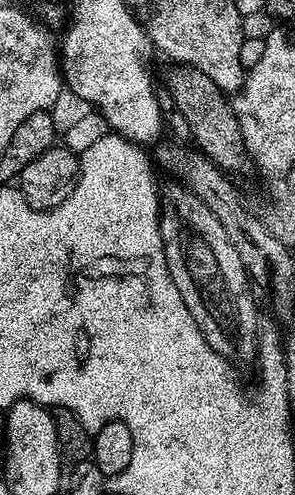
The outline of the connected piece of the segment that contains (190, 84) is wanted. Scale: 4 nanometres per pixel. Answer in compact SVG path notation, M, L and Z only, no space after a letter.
M173 67L169 73L167 88L174 99L176 113L183 115L186 120L188 136L193 137L192 144L209 161L222 171L241 169L247 165L245 144L233 106L227 100L226 94L215 83L211 83L211 79L207 79L207 75L188 67Z

